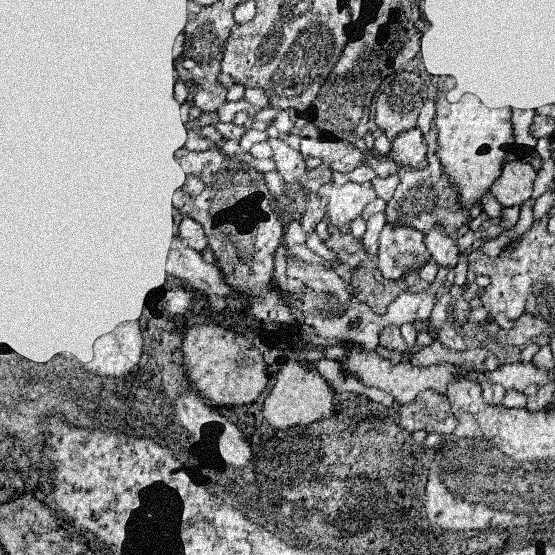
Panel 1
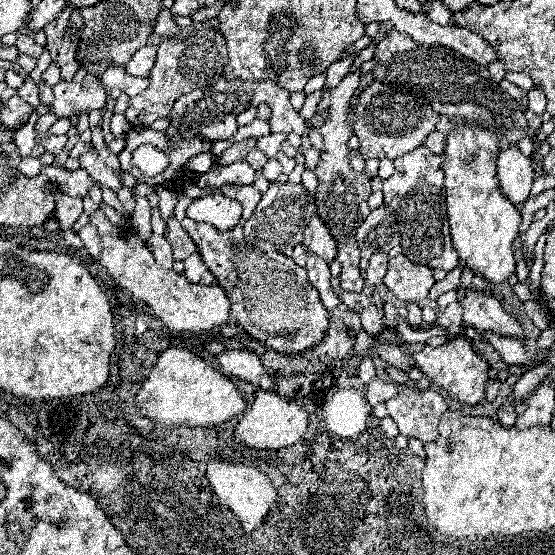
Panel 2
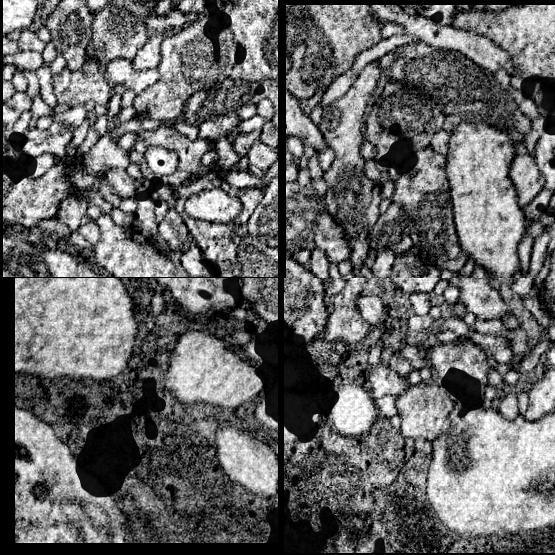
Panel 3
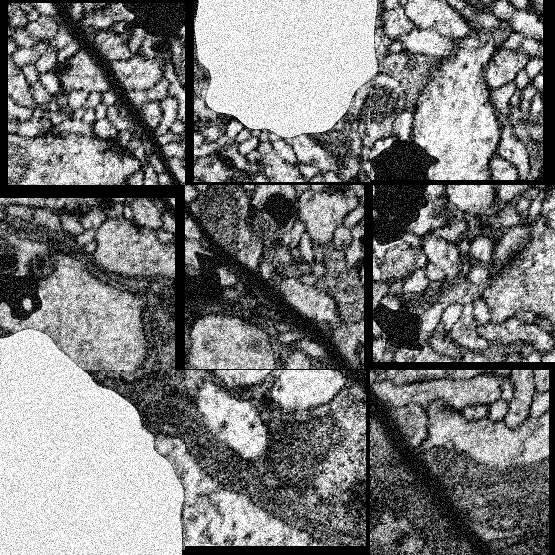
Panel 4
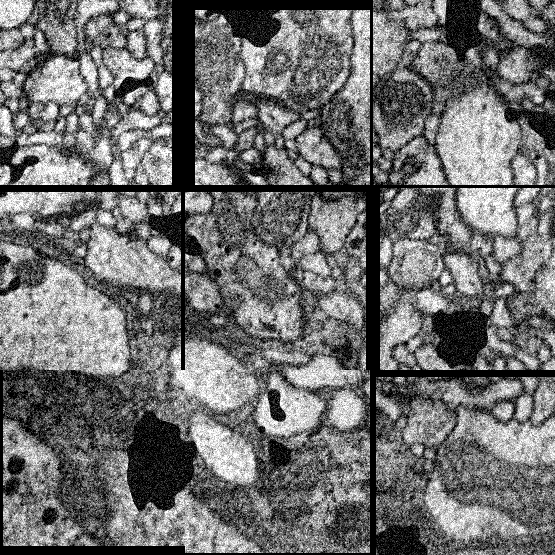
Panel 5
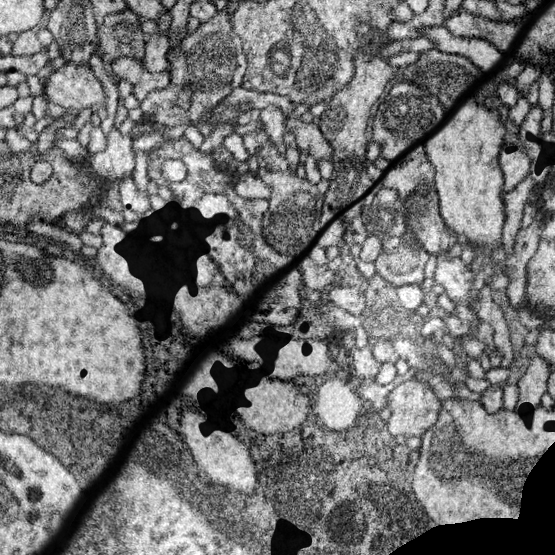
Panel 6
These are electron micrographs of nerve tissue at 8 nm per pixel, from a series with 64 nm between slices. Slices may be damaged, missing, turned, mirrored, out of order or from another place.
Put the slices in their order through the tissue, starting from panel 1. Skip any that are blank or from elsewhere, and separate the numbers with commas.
1, 4, 5, 6, 3, 2

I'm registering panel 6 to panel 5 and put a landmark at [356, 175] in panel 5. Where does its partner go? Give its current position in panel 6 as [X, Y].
[353, 172]

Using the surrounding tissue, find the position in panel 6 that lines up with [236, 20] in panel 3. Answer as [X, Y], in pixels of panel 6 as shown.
[242, 29]

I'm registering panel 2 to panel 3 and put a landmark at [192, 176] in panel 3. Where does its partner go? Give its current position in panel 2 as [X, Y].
[189, 177]

